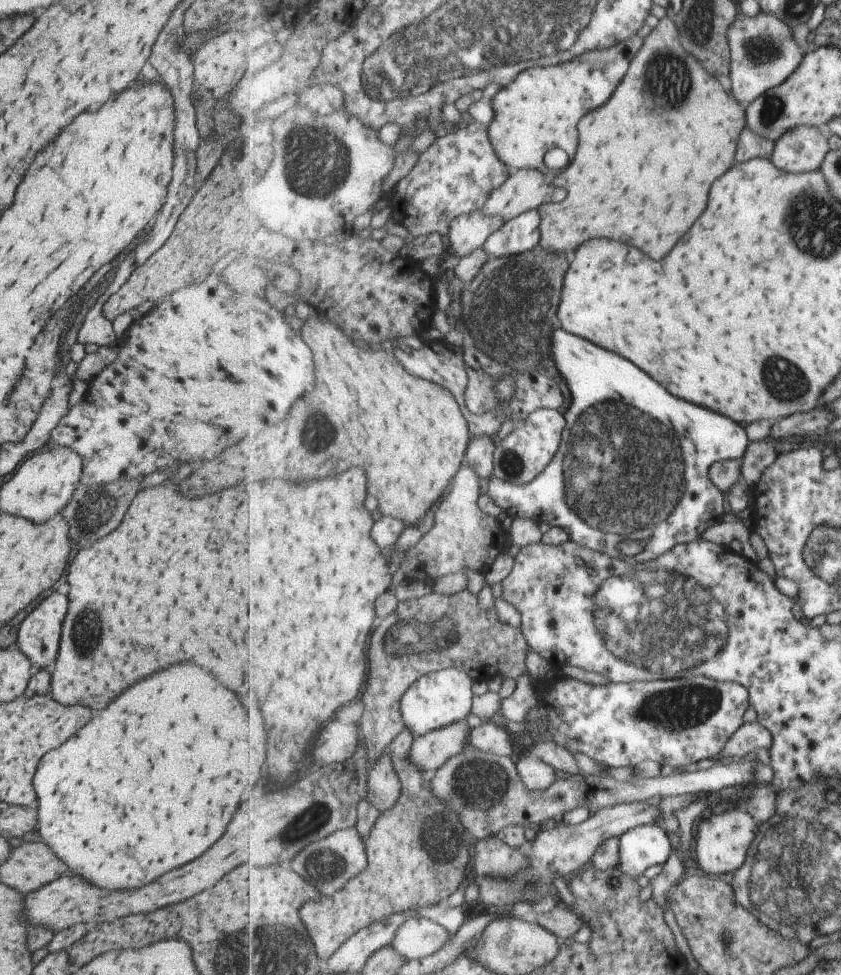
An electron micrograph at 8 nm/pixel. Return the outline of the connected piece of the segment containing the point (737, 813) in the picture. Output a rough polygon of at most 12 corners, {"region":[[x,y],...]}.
{"region":[[744,805],[702,818],[695,869],[743,866],[759,823]]}

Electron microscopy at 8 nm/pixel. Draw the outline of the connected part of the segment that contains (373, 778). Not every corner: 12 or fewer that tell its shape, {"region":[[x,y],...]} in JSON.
{"region":[[391,750],[368,776],[365,803],[380,812],[396,805],[402,778]]}

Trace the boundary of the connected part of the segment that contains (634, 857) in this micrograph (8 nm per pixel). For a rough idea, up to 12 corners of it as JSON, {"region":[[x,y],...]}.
{"region":[[660,823],[620,836],[620,864],[637,878],[665,864],[673,844]]}

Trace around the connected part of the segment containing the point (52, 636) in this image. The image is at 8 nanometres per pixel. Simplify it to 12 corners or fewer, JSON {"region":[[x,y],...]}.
{"region":[[53,591],[19,623],[33,670],[51,668],[66,610]]}

